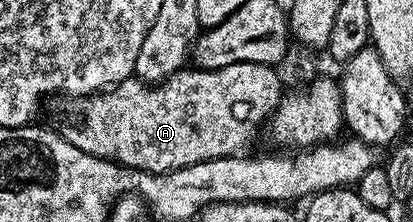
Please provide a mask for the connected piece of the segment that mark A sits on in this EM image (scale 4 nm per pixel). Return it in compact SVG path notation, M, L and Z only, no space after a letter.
M242 62L234 66L222 66L221 68L197 68L189 67L173 74L168 80L160 84L145 84L142 80L129 78L123 80L105 91L94 92L91 96L78 96L67 101L68 105L60 112L55 127L60 136L70 142L70 146L78 146L78 150L86 150L91 156L101 156L104 160L112 160L115 164L122 164L126 168L136 168L139 172L173 172L179 168L189 168L198 162L206 162L223 156L234 156L245 151L244 148L256 136L256 131L265 127L266 121L280 105L282 85L280 76L271 64L255 64L254 62Z

